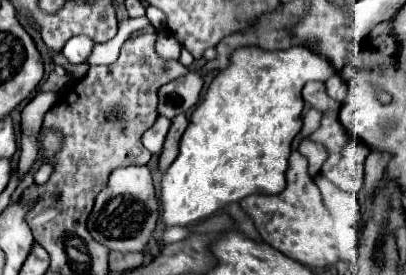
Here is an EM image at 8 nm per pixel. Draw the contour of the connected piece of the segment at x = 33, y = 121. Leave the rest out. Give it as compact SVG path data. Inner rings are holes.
M39 92L21 112L21 158L19 158L18 177L21 181L37 158L37 134L43 126L43 116L57 102L57 94Z

